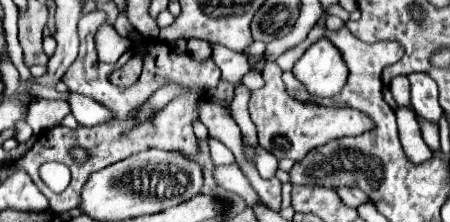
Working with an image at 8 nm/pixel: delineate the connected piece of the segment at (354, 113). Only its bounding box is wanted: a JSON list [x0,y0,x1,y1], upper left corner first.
[248,62,368,160]

